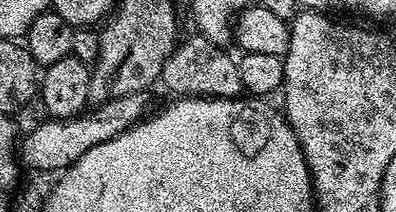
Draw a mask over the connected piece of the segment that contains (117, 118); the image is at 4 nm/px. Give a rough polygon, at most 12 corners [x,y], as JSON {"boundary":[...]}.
{"boundary":[[140,95],[45,118],[19,140],[26,169],[70,168],[142,117]]}

